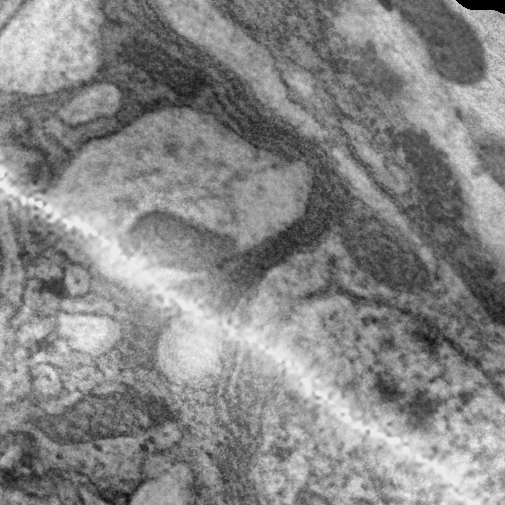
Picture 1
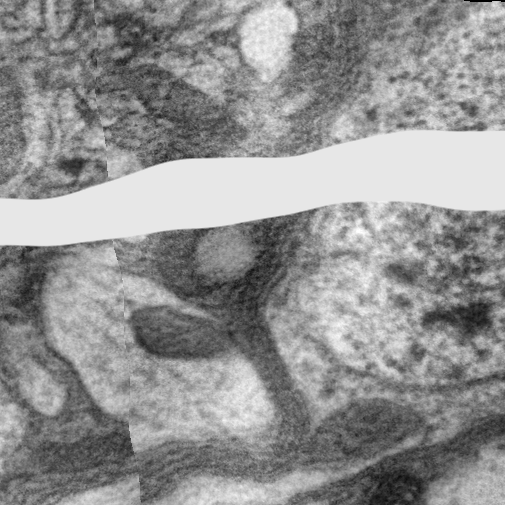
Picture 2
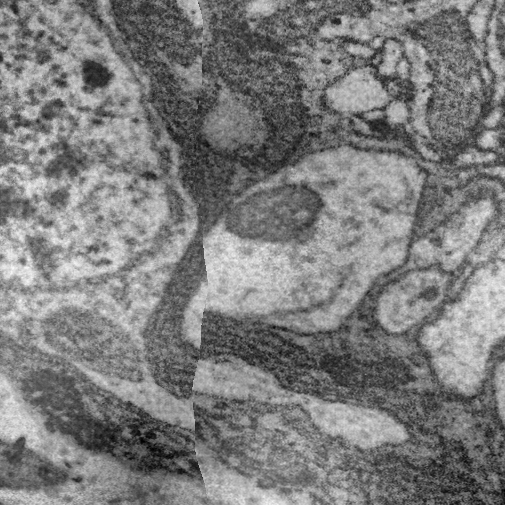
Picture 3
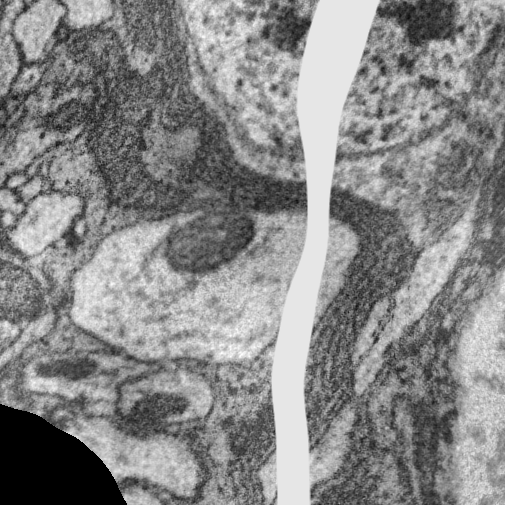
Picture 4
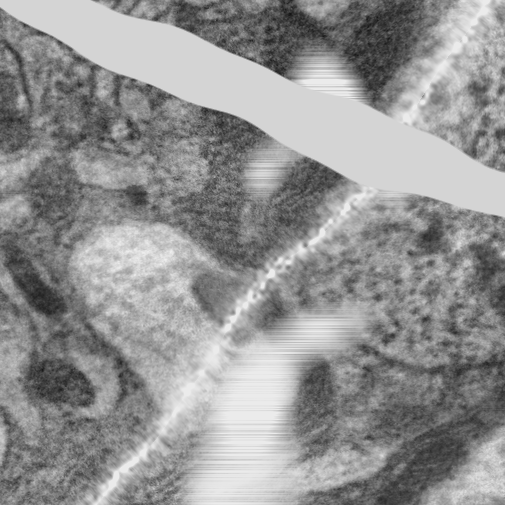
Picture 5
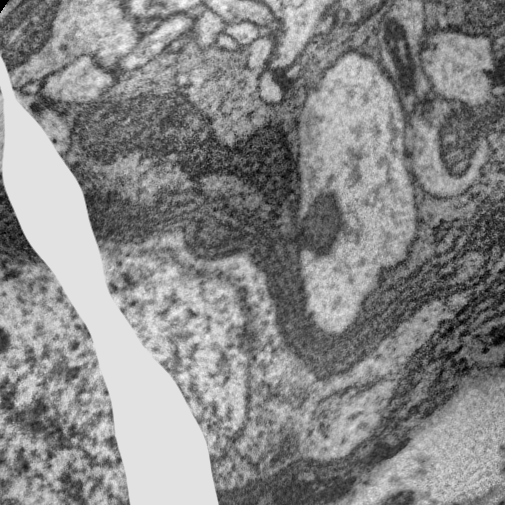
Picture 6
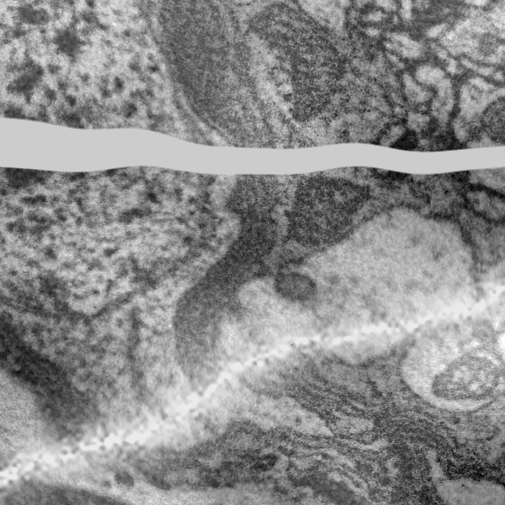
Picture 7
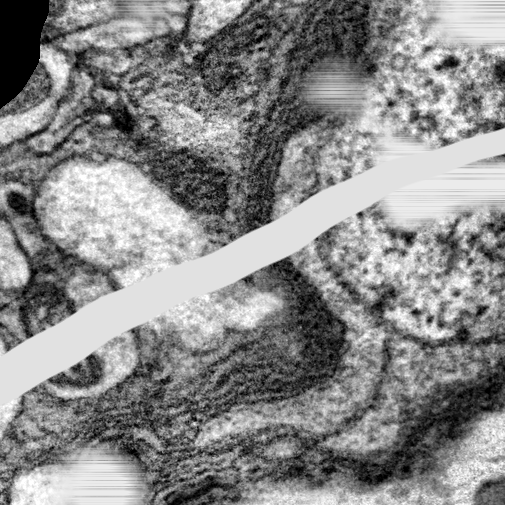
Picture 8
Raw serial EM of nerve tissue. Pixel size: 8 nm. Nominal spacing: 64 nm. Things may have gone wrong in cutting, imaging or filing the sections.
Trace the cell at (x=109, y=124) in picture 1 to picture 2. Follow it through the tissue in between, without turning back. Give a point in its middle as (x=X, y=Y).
(x=19, y=337)

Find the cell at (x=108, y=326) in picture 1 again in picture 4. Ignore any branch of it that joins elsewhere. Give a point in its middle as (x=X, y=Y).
(x=50, y=215)

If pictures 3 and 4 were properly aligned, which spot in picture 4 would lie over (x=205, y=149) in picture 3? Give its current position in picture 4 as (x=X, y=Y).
(x=212, y=144)

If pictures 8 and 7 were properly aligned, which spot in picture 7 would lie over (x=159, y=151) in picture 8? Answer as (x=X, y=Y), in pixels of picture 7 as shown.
(x=369, y=187)

